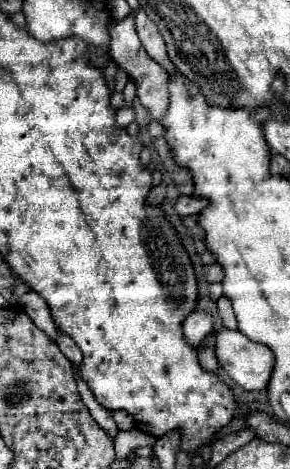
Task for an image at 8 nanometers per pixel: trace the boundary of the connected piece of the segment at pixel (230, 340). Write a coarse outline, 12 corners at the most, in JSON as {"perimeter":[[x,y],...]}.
{"perimeter":[[215,329],[215,357],[245,391],[267,387],[273,353]]}

